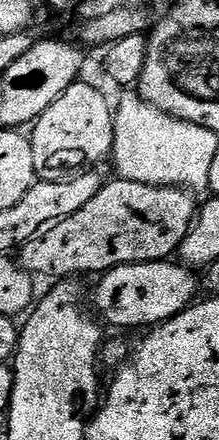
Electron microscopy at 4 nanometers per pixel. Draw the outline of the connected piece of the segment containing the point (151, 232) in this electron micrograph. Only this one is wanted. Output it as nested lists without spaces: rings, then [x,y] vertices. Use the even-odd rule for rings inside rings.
[[[120,178],[102,183],[99,194],[75,214],[50,224],[19,249],[19,263],[34,277],[69,278],[73,272],[104,274],[117,264],[172,257],[193,227],[198,205],[183,188],[156,188]],[[173,252],[173,253],[172,253]]]

